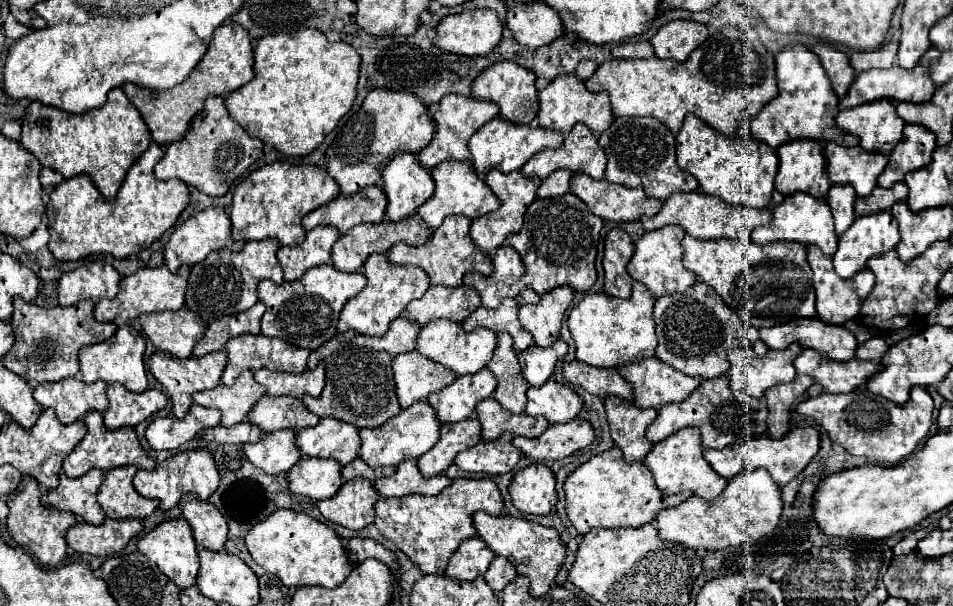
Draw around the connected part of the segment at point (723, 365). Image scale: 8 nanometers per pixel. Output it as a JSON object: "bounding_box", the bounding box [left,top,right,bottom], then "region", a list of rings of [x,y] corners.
{"bounding_box":[654,281,768,379],"region":[[[696,281],[690,289],[676,295],[658,297],[654,305],[658,347],[656,357],[686,375],[700,375],[702,379],[714,379],[730,369],[726,351],[740,345],[752,349],[756,355],[764,355],[768,347],[760,341],[758,331],[746,325],[724,301],[704,285]]]}

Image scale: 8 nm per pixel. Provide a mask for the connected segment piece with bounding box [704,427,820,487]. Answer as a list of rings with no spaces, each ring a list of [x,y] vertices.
[[[794,427],[790,429],[782,439],[768,439],[767,436],[752,437],[736,445],[724,447],[724,449],[706,449],[704,459],[710,463],[710,467],[726,477],[732,479],[744,471],[764,467],[772,475],[772,479],[784,487],[790,483],[798,473],[806,469],[806,465],[812,461],[812,457],[820,451],[820,431],[816,427]]]

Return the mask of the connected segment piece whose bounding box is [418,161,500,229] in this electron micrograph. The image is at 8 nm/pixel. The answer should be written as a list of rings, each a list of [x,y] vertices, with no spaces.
[[[444,161],[432,169],[432,177],[436,181],[436,191],[432,199],[428,199],[418,209],[418,215],[424,217],[426,225],[432,229],[440,227],[448,215],[466,215],[470,219],[476,219],[500,207],[500,201],[494,197],[492,189],[476,175],[470,161]]]

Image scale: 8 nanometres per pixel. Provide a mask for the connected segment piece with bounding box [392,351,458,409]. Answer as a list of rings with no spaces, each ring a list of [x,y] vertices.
[[[410,351],[394,357],[394,381],[400,405],[406,409],[414,401],[426,401],[428,395],[448,387],[458,375],[446,365],[428,361],[428,357]]]

